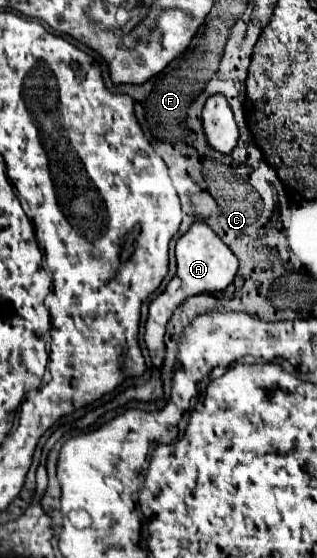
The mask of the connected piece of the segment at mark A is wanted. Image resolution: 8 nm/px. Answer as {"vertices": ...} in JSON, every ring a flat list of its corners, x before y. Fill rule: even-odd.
{"vertices":[[196,221,190,227,190,231,178,239,178,243,176,243,176,261,178,261,176,279,172,279,166,285,166,289,162,291,162,295,158,295,150,303,150,313,148,313,148,321,146,321,146,333,144,333,146,347,152,355,152,363,158,371,162,369,162,363,164,363,164,357,166,357,164,333,166,333,166,325,168,325,174,309,178,305,182,305,192,295,222,291,226,285,232,283,232,279,238,271,236,255,222,243,222,239,204,221]]}

